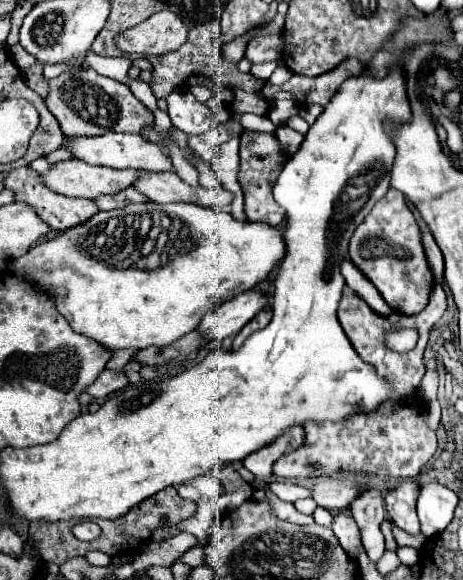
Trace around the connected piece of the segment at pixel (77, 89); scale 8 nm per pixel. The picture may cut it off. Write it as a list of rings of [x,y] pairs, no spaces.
[[[82,67],[82,71],[64,71],[54,79],[46,79],[46,83],[48,95],[44,103],[58,119],[64,135],[104,135],[108,131],[138,133],[154,119],[152,111],[148,111],[124,83],[102,77],[90,67]]]

